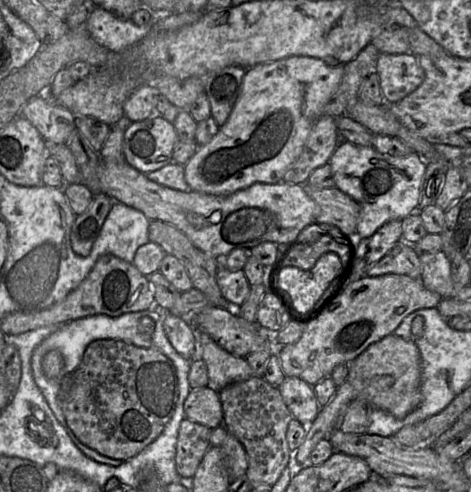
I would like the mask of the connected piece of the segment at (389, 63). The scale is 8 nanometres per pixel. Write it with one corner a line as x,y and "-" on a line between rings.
380,53
375,67
386,104
393,104
416,90
425,78
417,56

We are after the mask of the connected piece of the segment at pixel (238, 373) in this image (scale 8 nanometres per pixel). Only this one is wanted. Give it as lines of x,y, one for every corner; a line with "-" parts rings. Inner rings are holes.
194,326
193,329
198,333
198,349
195,359
202,358
208,369
209,385
207,387
219,392
232,383
245,381
254,376
253,371
245,358
228,353
211,337
201,333
195,329

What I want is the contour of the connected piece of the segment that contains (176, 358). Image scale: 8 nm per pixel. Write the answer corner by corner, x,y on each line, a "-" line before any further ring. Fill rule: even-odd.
154,301
148,310
140,312
124,313
117,317
97,314
80,318
58,327
56,331
54,331
34,349
31,357
31,367
35,383
41,390
49,407
63,428
67,428
67,424
58,401
58,394
61,388
62,379
71,374
80,365
86,347
91,342
100,339
121,340
127,344
133,344
142,348
154,348
161,351
172,361
177,371
179,397
176,405
184,405
186,398
191,391
188,375
192,361
181,356
169,342
163,327
162,313
164,313
164,311
166,310
-
51,350
58,350
62,354
65,362
63,369
56,378
48,378
44,374
41,366
43,356

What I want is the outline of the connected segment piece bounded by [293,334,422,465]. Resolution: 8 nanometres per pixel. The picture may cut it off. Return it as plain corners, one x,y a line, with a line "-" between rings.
390,334
377,342
370,344
361,354
359,354
352,363
346,381
337,387
336,393
331,401
324,407
321,407
316,419
307,426
307,434
300,445
294,451
293,459
299,465
308,463
309,456
315,446
323,439
328,439
332,431
339,429
339,418
343,415
348,405
356,400
364,400
368,406
385,410
398,419
403,419
408,413
417,408
422,402
420,392
421,385
421,356
418,347
412,339
403,339
395,334

